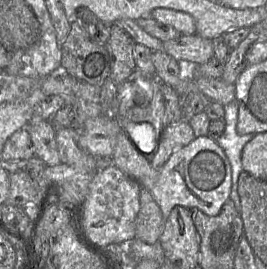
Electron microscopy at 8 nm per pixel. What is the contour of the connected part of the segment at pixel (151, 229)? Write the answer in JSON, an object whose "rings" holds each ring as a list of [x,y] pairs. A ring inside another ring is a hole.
{"rings":[[[140,189],[139,212],[135,219],[135,238],[147,244],[159,241],[164,226],[162,212],[153,199],[151,193]]]}

